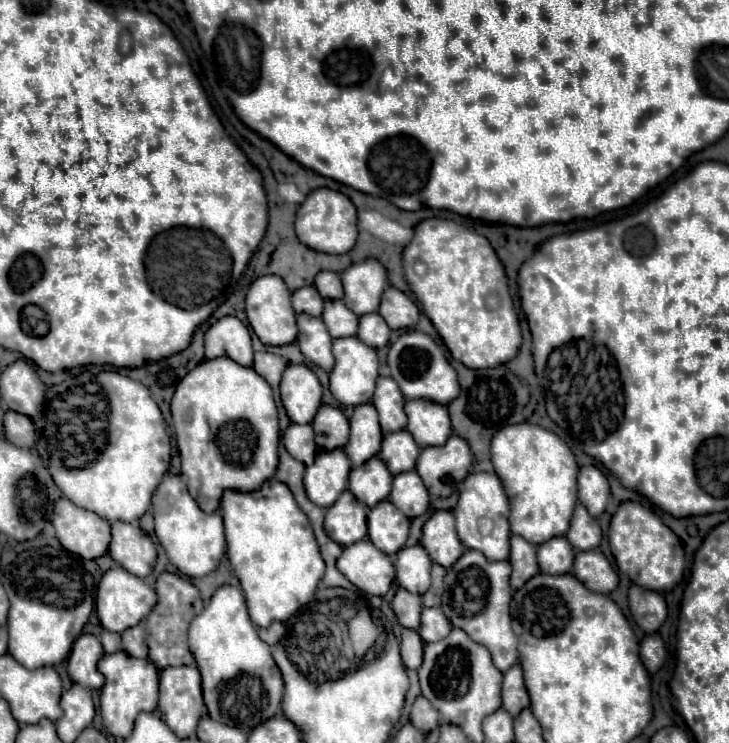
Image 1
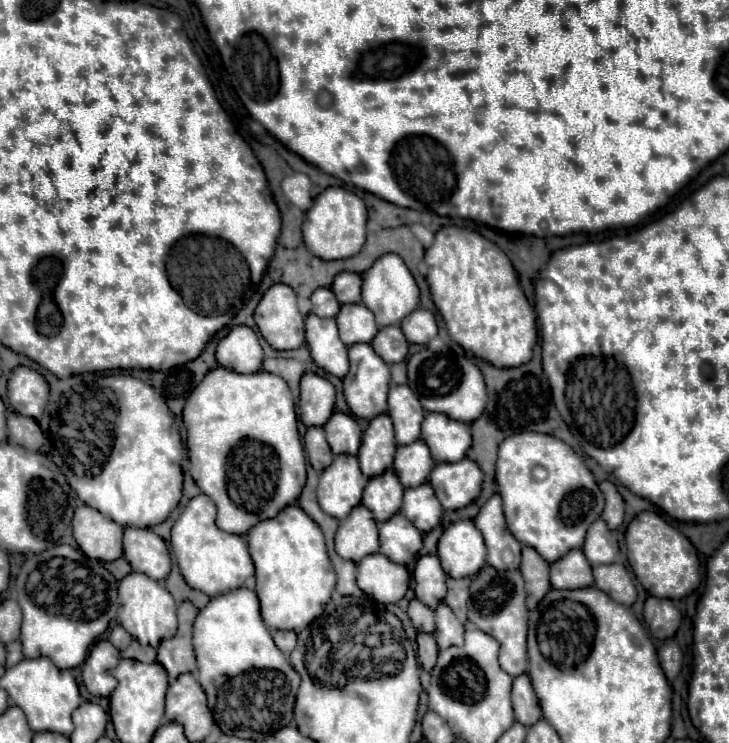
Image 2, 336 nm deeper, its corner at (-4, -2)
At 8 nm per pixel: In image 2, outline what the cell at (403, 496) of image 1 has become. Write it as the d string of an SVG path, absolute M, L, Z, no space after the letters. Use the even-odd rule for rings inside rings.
M428 482L416 488L406 488L404 508L400 512L404 512L404 516L408 516L408 520L412 520L424 534L436 528L442 518L442 506Z

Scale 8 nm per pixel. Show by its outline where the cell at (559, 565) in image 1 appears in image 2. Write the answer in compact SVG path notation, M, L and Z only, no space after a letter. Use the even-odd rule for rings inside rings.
M580 548L568 552L550 566L552 588L588 588L594 584L592 566Z

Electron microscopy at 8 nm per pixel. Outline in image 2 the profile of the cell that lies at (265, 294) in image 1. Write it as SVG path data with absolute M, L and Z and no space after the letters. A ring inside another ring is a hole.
M286 284L268 288L254 312L254 320L274 350L294 350L304 344L304 318L298 312L294 290Z

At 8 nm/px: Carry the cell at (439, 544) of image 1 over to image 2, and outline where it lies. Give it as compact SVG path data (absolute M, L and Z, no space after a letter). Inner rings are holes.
M472 520L450 524L438 542L442 568L452 578L474 576L486 564L486 546Z

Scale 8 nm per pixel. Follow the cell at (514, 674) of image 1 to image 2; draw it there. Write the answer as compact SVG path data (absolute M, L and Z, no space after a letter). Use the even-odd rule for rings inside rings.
M522 674L522 676L514 678L512 704L514 704L516 720L524 726L532 726L532 724L536 724L536 720L542 718L540 704L538 704L538 698L534 694L534 688L530 684L528 674Z

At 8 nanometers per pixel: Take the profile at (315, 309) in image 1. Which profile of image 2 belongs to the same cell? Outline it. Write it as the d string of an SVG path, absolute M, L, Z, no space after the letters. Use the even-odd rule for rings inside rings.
M318 288L310 300L312 300L312 312L324 318L336 316L336 312L340 312L342 306L330 288Z

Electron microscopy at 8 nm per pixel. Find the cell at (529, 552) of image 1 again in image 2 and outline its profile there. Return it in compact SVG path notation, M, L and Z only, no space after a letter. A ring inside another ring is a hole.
M524 548L522 550L522 564L520 564L520 572L526 580L526 604L528 610L536 608L536 604L546 596L546 592L550 590L550 564L546 560L540 558L540 554L534 548Z

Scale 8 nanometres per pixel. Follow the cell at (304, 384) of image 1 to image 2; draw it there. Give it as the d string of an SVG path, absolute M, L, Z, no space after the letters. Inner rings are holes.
M308 372L302 376L300 382L300 418L306 426L324 426L328 422L328 418L334 412L334 386L314 374Z

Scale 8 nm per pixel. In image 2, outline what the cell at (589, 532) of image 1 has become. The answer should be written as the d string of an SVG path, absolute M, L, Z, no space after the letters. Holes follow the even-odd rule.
M598 518L590 528L584 542L584 554L592 566L596 564L612 564L614 556L618 552L618 542L604 524L602 518Z

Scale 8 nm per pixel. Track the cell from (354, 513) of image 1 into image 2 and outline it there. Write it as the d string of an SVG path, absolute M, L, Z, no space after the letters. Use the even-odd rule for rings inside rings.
M362 504L356 506L346 520L340 522L336 532L336 552L344 560L360 562L368 554L378 552L378 528L372 512Z

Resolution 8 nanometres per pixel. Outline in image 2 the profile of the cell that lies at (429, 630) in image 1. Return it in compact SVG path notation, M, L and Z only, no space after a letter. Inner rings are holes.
M440 604L440 608L436 608L434 638L440 650L450 646L460 646L464 640L464 624L454 616L454 612L446 604Z

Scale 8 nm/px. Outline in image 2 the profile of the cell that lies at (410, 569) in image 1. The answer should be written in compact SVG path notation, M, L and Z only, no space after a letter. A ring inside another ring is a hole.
M436 554L420 556L414 568L414 582L416 582L416 598L428 604L432 610L442 604L446 596L446 572L440 566L440 558Z

